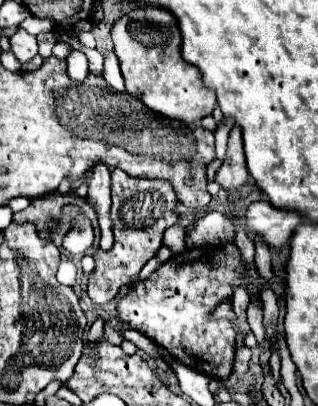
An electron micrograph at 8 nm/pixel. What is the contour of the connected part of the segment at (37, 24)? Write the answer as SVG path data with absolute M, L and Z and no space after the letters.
M29 16L21 28L25 28L29 34L39 34L39 32L53 32L55 30L55 22L45 22L41 18L35 18L35 16Z

